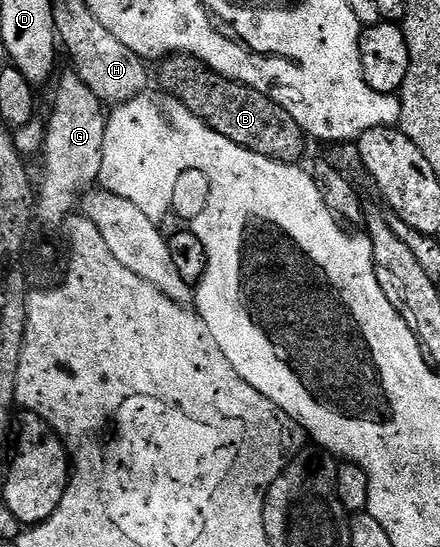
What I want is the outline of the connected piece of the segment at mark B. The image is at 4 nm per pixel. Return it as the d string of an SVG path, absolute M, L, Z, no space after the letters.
M166 56L159 61L158 67L161 86L173 92L175 103L200 117L203 124L254 154L262 154L283 164L301 163L306 143L304 131L298 122L294 122L294 118L290 118L290 114L286 114L286 110L282 110L282 106L278 106L278 102L242 82L211 72L193 56Z

